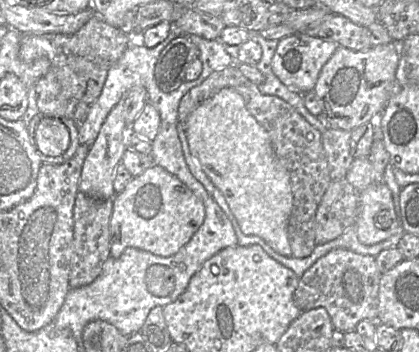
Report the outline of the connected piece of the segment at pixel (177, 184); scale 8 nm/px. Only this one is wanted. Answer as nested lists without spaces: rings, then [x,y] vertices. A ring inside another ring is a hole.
[[[153,165],[142,175],[133,177],[123,192],[113,198],[110,220],[110,256],[119,258],[126,248],[137,248],[161,257],[173,256],[184,247],[201,227],[206,210],[203,201],[176,176]]]

